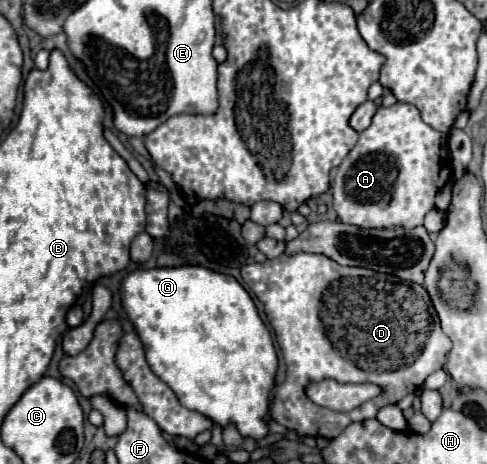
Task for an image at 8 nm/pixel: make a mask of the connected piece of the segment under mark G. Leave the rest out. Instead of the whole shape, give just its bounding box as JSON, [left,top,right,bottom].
[121,265,277,437]

